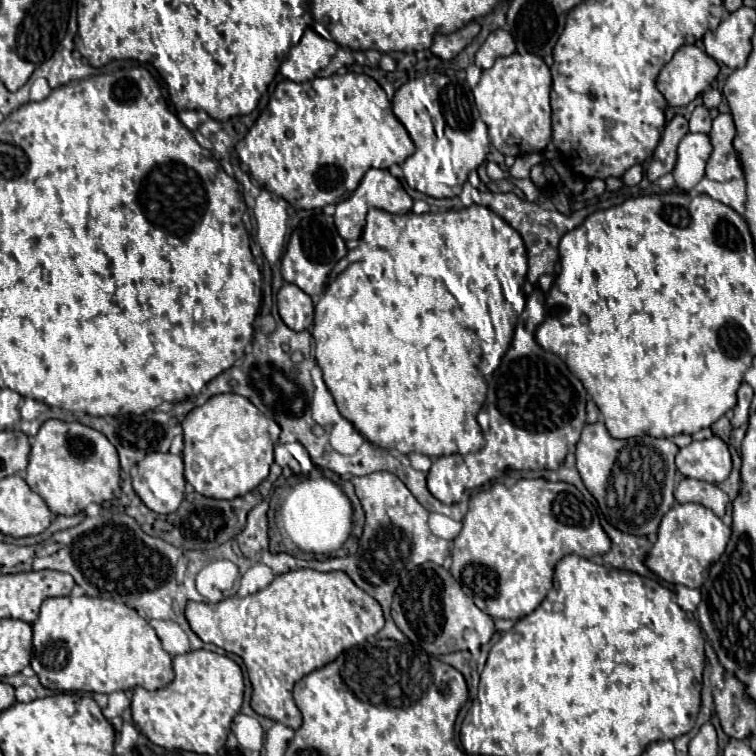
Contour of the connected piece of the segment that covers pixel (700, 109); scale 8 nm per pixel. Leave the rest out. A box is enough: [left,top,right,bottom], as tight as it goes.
[690,105,712,133]

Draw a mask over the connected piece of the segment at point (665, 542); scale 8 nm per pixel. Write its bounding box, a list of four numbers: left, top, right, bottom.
[646,503,730,589]

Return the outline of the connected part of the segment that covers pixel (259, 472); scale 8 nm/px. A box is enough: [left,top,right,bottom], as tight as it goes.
[182,393,281,499]

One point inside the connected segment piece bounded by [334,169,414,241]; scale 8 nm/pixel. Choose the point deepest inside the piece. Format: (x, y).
(378, 188)

